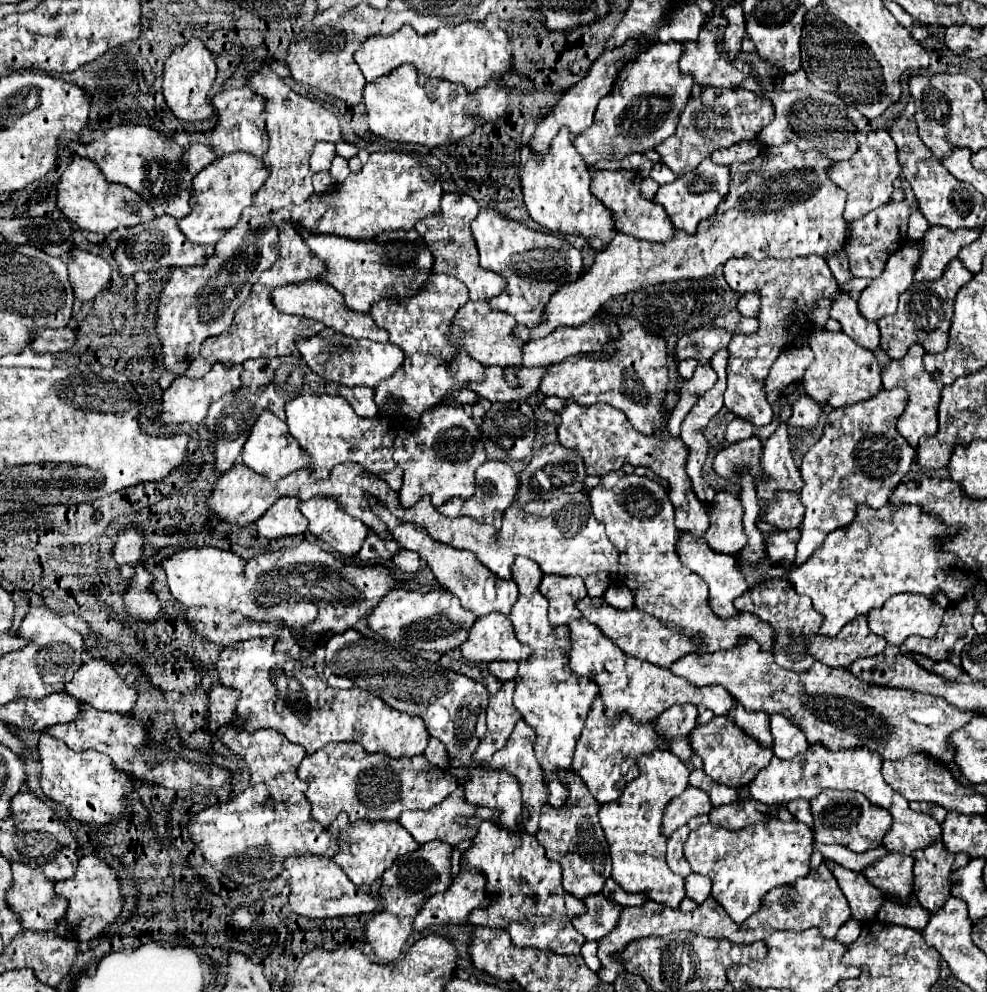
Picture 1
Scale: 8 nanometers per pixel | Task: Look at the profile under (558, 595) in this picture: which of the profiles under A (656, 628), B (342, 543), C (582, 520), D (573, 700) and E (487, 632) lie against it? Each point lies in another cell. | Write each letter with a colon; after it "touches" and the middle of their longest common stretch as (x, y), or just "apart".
A: touches (578, 607)
B: apart
C: touches (571, 575)
D: touches (547, 605)
E: apart

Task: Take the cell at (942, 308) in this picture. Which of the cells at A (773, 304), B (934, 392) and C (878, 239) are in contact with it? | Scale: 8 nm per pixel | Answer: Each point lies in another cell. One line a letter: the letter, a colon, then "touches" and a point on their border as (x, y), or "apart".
A: touches (879, 333)
B: touches (909, 348)
C: apart

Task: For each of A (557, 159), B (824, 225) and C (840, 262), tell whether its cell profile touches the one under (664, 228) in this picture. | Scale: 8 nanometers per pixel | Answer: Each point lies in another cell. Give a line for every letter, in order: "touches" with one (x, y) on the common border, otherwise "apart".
A: touches (602, 204)
B: touches (645, 239)
C: apart

